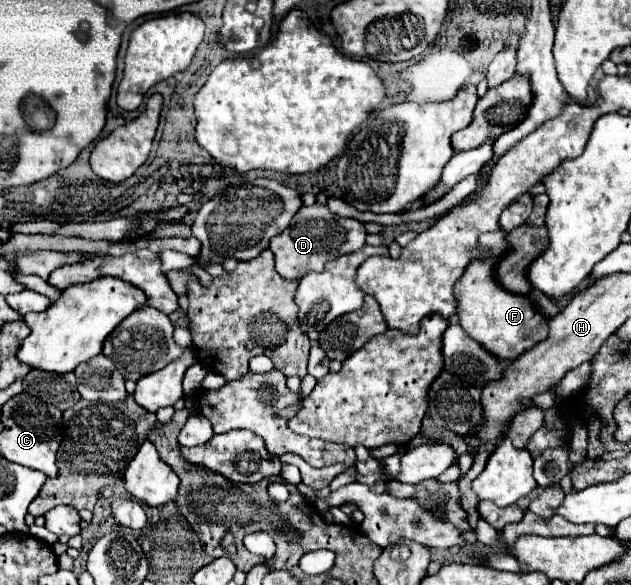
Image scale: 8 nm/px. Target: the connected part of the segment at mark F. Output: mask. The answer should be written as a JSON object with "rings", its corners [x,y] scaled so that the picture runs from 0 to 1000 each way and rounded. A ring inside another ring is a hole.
{"rings":[[[802,393],[789,397],[770,397],[761,400],[758,421],[764,427],[777,431],[777,441],[751,441],[745,455],[739,455],[739,468],[726,479],[726,523],[723,540],[726,554],[739,564],[745,578],[767,588],[783,609],[792,615],[815,615],[827,609],[834,598],[846,595],[849,585],[859,585],[868,574],[868,544],[853,533],[846,516],[837,506],[827,503],[808,503],[805,496],[796,496],[789,482],[783,482],[783,448],[808,427],[808,417],[802,414]]]}

